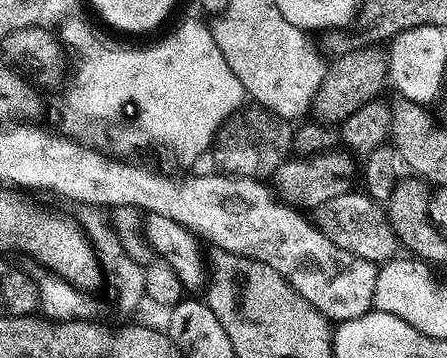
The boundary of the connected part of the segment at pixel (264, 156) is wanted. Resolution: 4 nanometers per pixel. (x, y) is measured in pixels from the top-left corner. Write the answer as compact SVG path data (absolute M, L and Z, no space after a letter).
M252 103L239 109L232 117L224 120L224 125L216 133L210 150L210 157L216 160L215 168L225 175L234 177L271 178L272 173L283 161L289 160L293 152L293 126L285 118L261 109Z

